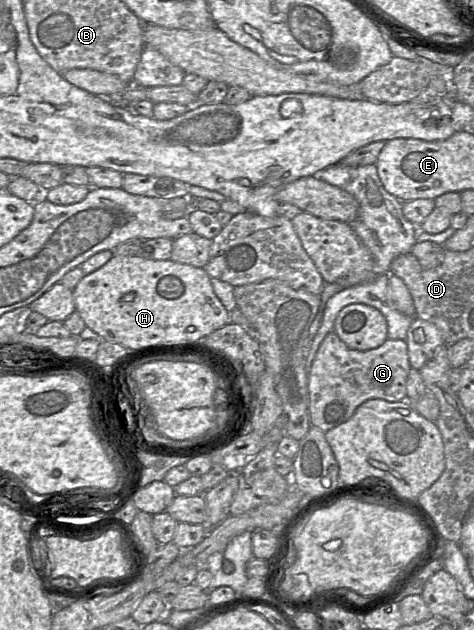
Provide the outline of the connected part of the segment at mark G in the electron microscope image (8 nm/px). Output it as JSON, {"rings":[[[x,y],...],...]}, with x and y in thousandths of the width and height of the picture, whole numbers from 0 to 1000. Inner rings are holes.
{"rings":[[[700,525],[679,541],[650,594],[654,678],[667,676],[684,687],[734,668],[770,637],[806,633],[819,638],[859,635],[857,603],[867,586],[859,546],[852,540],[814,538],[797,552],[743,556]]]}

